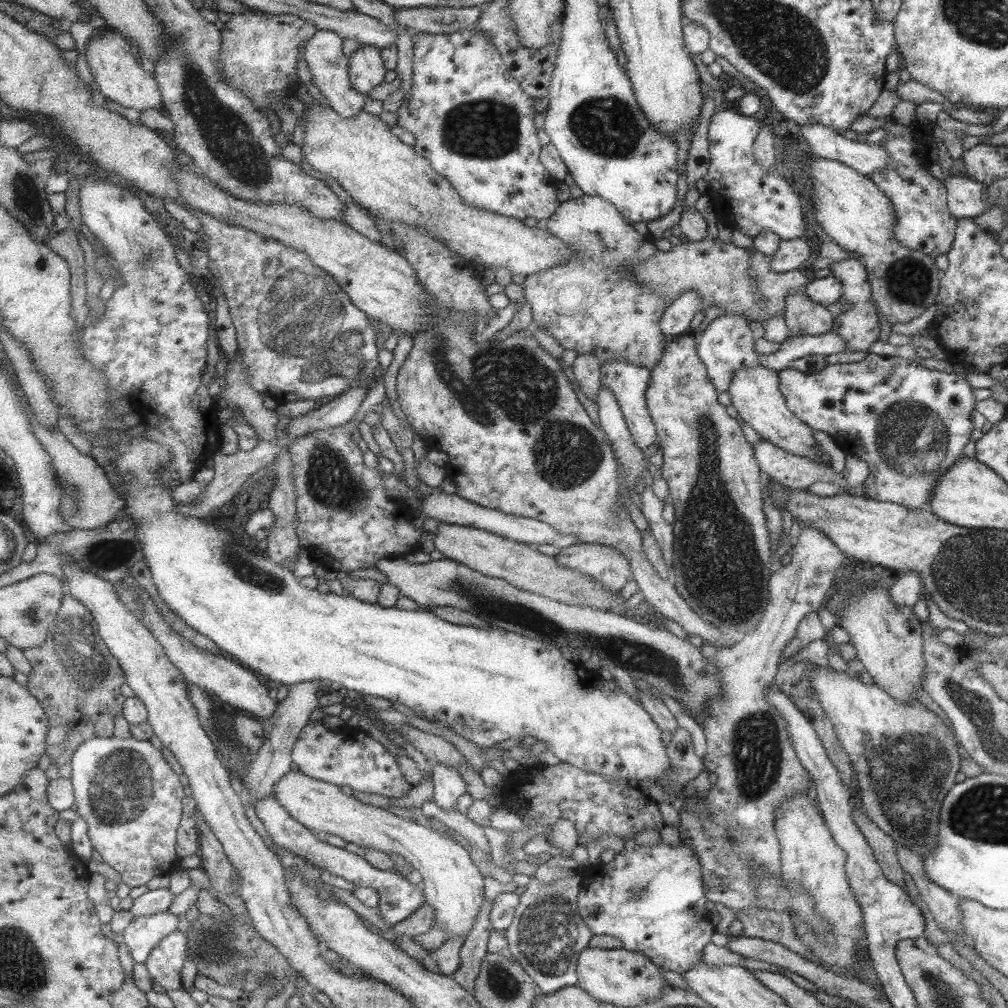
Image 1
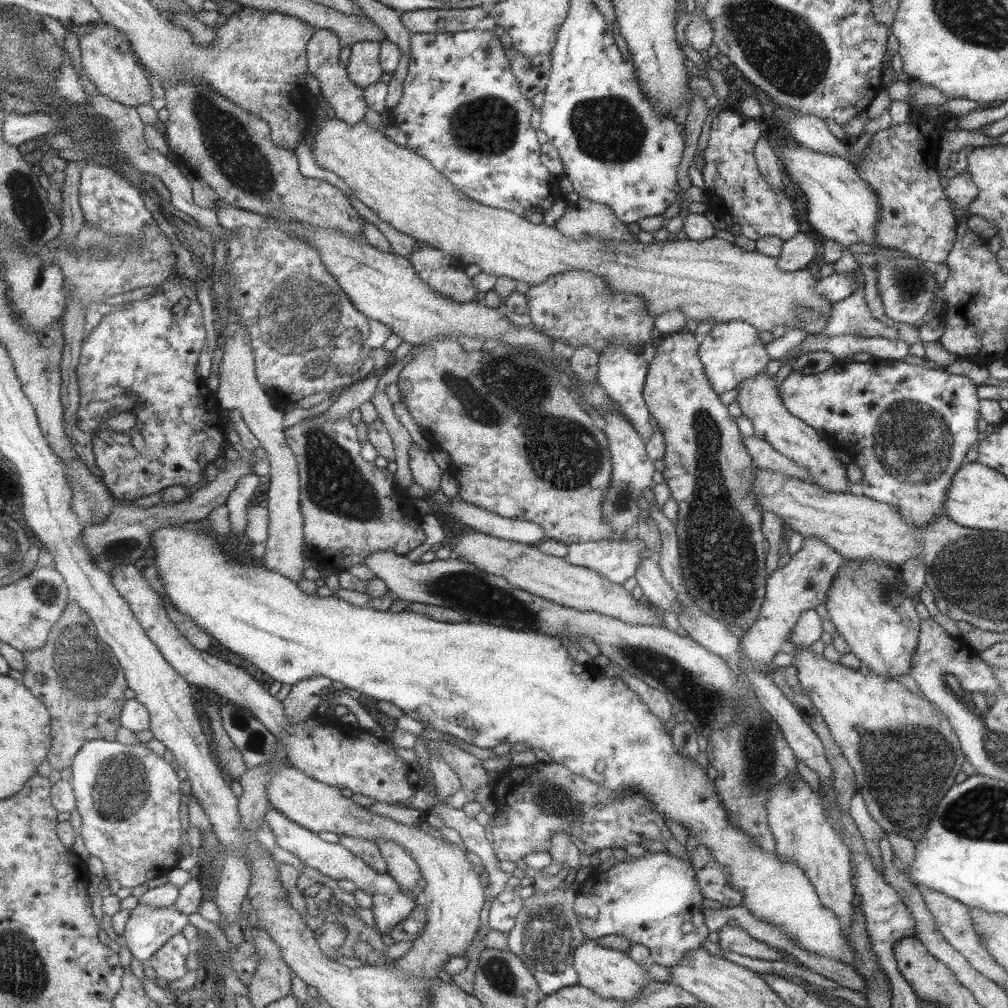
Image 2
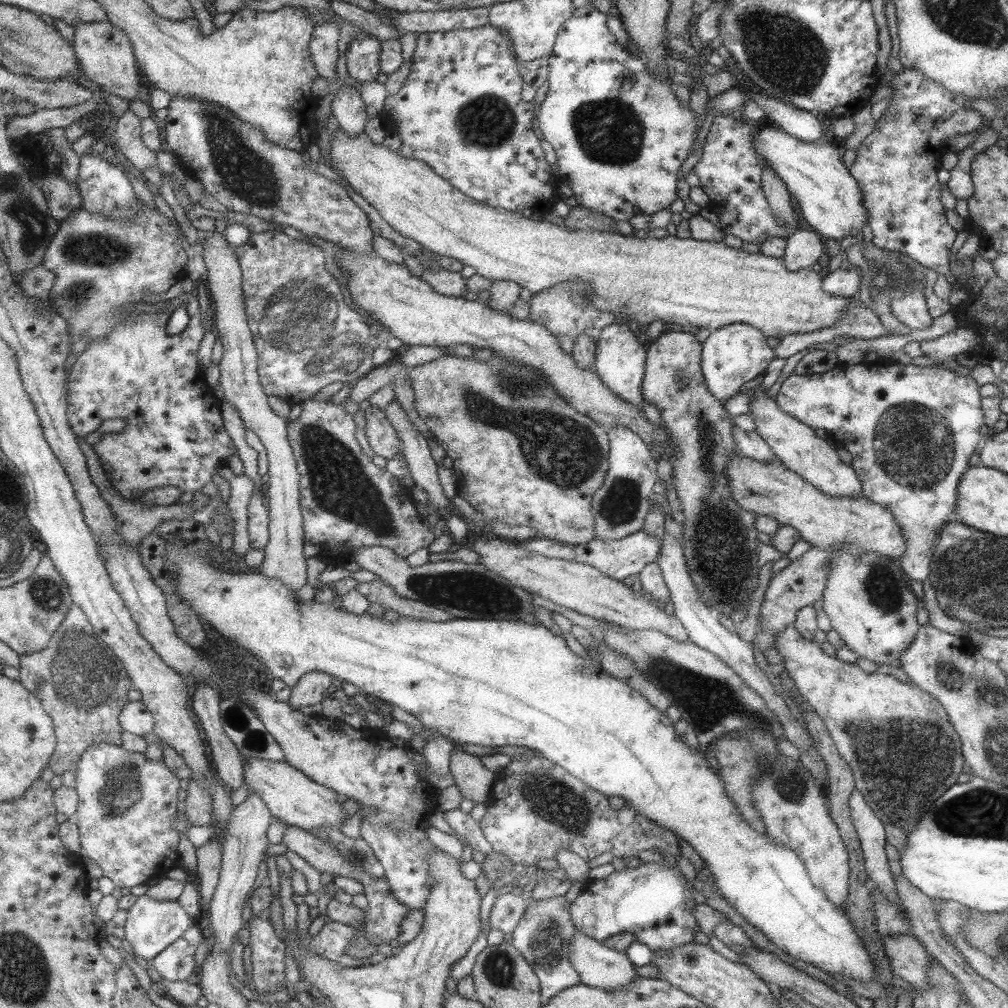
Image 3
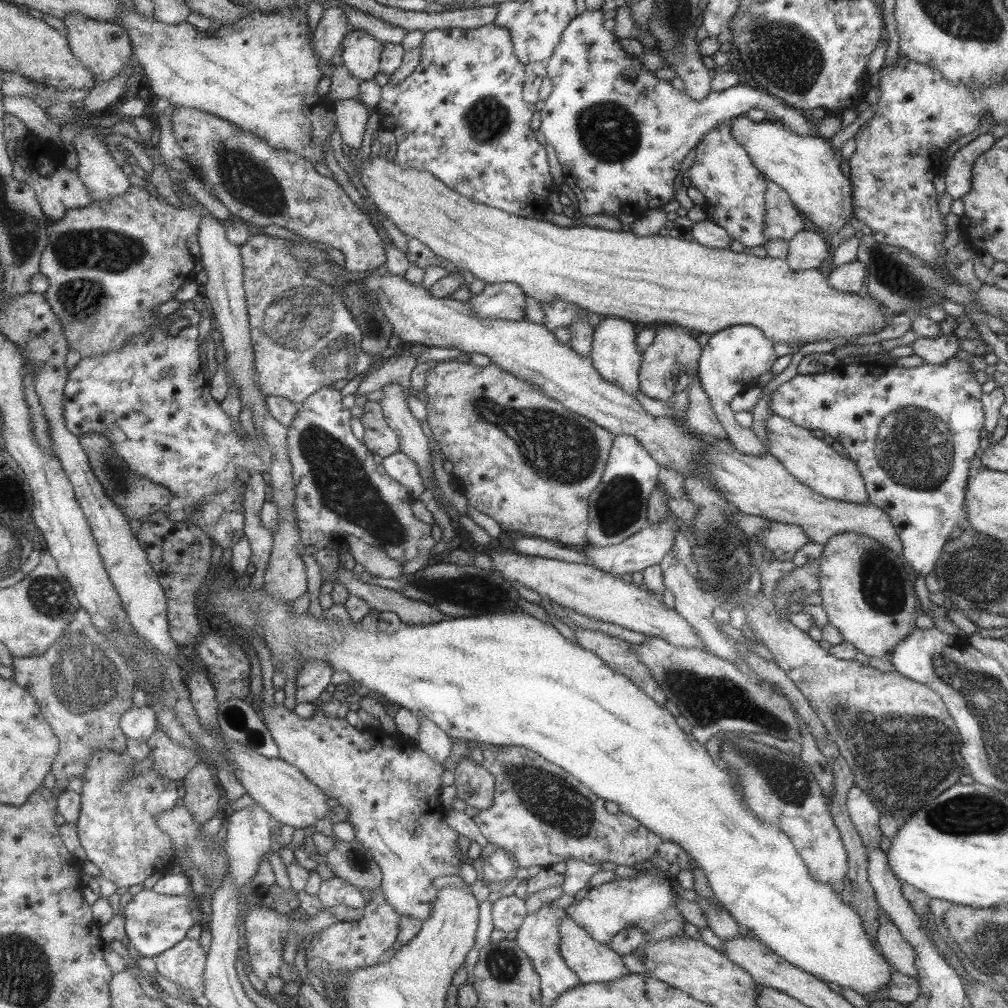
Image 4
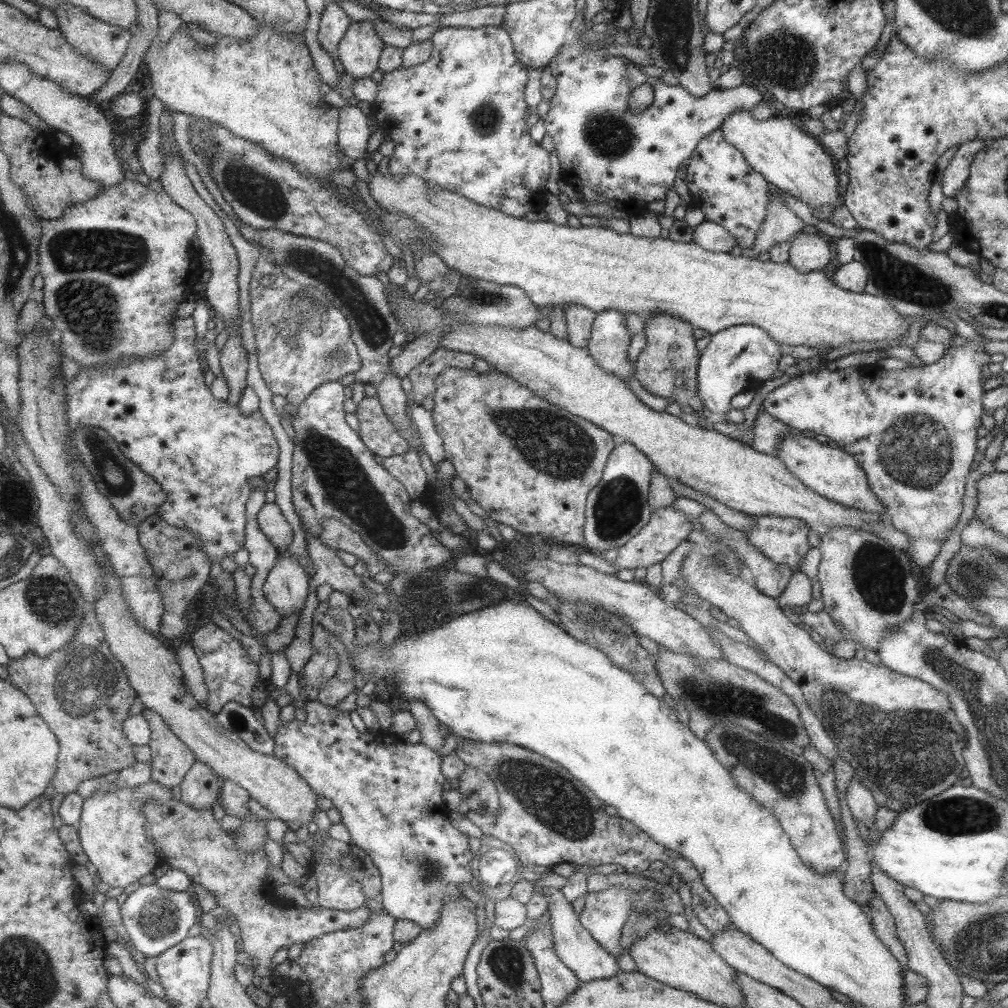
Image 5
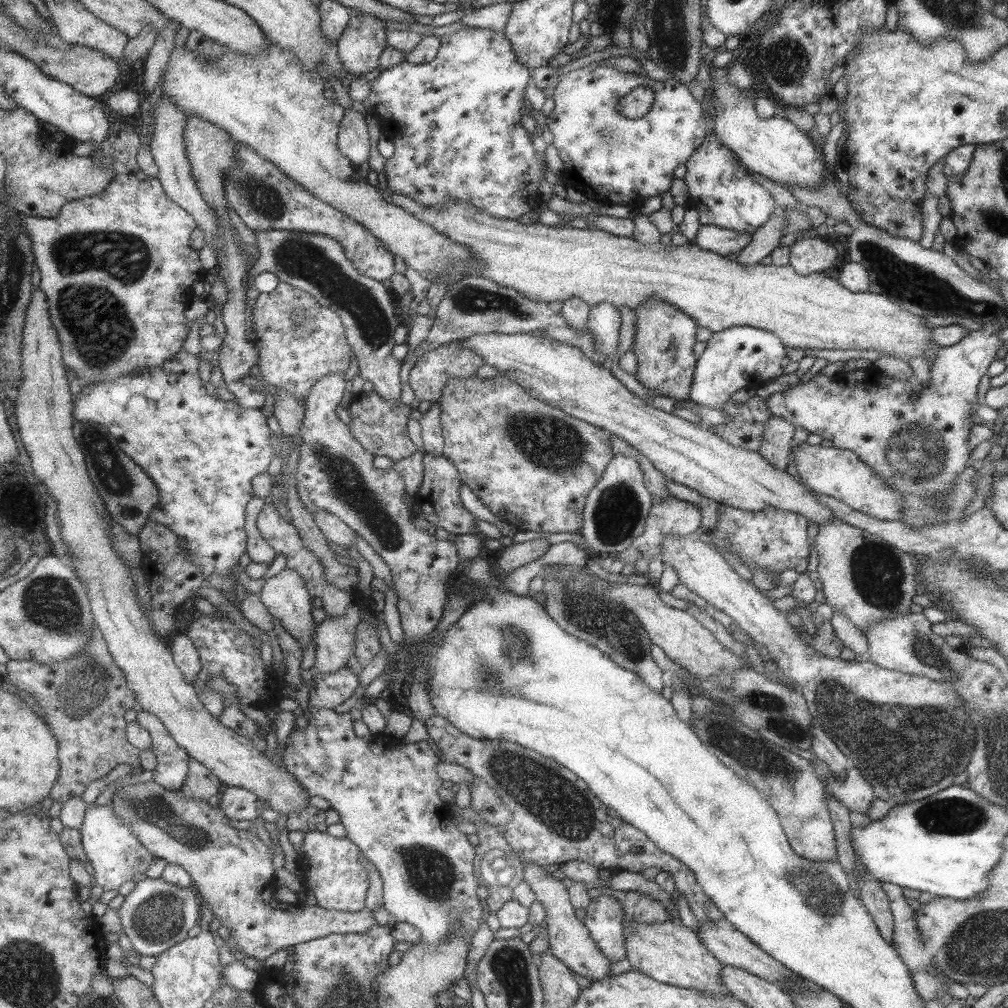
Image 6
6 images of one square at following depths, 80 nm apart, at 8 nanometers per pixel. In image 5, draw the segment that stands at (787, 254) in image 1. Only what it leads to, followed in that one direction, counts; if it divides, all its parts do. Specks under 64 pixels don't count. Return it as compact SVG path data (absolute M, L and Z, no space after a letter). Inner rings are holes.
M797 234L788 250L788 263L799 272L819 271L831 258L831 248L823 237Z

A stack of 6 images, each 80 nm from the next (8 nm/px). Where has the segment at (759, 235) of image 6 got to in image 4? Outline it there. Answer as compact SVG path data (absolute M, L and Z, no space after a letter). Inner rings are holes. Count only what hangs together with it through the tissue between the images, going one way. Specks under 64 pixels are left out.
M765 181L763 238L766 242L775 238L788 241L804 230L805 218L798 213L789 196L779 186Z

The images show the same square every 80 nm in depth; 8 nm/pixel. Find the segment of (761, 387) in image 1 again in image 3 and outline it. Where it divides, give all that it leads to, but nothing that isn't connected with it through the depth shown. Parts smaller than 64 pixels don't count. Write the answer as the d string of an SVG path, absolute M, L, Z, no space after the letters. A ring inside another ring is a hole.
M761 391L760 395L753 398L749 414L755 423L755 434L767 443L767 446L773 451L774 458L777 458L790 471L800 475L805 482L812 483L817 490L821 490L827 495L861 497L860 477L851 465L839 460L835 452L835 445L827 438L817 438L811 427L806 426L799 419L793 418L792 415L786 415L776 405L774 397L765 396L766 391L764 394Z

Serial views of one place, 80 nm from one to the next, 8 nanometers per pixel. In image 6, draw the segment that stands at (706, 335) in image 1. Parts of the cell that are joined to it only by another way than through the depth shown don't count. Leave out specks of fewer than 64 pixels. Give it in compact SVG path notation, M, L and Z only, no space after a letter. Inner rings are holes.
M749 326L732 327L713 333L712 338L706 341L706 347L701 356L696 359L695 372L692 374L692 384L688 390L688 400L695 402L696 405L706 406L712 409L719 409L720 406L729 399L729 396L739 390L746 388L753 380L776 379L782 375L781 360L786 356L787 348L777 338L769 333Z

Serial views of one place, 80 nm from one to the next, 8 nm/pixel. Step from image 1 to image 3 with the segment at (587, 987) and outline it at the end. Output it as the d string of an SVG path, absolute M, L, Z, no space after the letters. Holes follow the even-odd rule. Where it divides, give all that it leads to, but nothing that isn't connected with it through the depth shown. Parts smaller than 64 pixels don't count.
M575 932L569 944L567 958L580 977L580 983L606 991L616 991L637 974L625 953L597 942L582 932Z

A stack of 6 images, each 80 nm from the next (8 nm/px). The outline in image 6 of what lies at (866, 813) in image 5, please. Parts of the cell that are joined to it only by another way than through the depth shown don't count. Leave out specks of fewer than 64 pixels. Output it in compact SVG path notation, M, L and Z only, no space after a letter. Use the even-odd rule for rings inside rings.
M851 766L847 769L843 781L837 781L829 776L825 781L825 791L839 800L849 811L859 814L866 814L868 804L874 799L873 789L869 783Z

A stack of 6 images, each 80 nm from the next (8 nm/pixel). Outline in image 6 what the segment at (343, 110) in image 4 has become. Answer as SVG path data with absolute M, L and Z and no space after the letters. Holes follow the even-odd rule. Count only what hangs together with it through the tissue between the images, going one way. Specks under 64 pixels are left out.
M353 110L345 111L341 121L340 136L337 137L340 153L355 168L359 168L369 157L369 137L365 126L364 115Z

